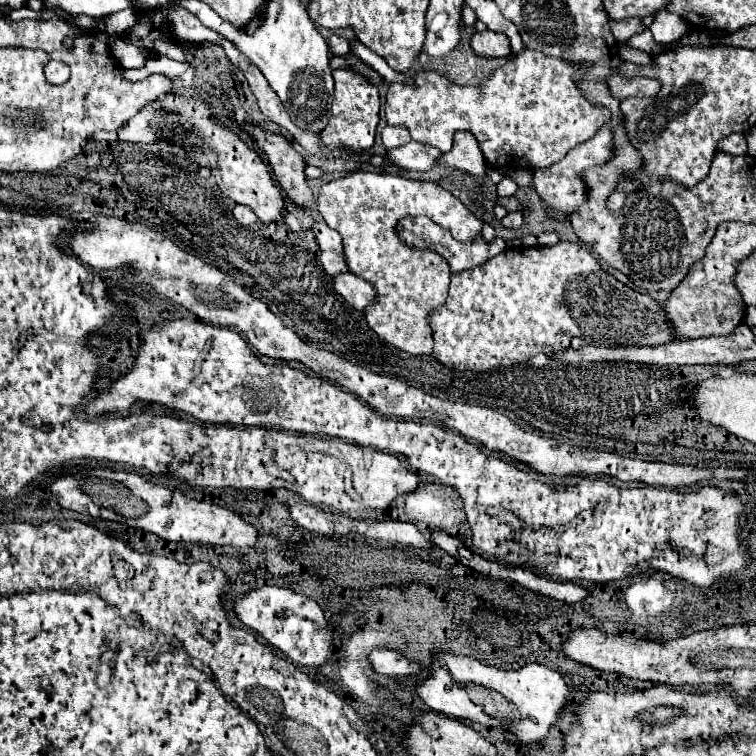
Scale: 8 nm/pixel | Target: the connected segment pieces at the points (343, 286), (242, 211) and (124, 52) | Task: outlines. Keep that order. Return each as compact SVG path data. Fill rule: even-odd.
M343 272L343 274L333 276L333 286L335 286L335 292L341 294L355 310L363 310L365 306L373 304L375 290L363 278Z
M241 204L233 208L233 216L243 226L249 226L249 224L255 224L257 222L257 216L253 214L253 210L249 210L247 206L241 206Z
M121 36L111 38L109 46L111 46L111 54L119 62L119 66L123 66L123 68L141 68L141 66L145 66L145 56L139 52L139 48L135 44L127 42L125 38L121 38Z

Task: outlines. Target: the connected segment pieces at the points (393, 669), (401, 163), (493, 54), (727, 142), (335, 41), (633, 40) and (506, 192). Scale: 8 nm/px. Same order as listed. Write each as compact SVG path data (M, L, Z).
M387 648L373 650L367 660L377 674L389 676L389 678L411 678L419 674L423 668L419 662L407 660L403 654L395 650L387 650Z
M407 142L397 148L389 148L385 152L385 158L393 162L393 166L403 170L429 170L437 162L441 152L433 146L419 144L419 142Z
M483 30L483 32L475 32L471 36L471 48L477 56L485 56L485 58L499 58L499 56L509 56L509 42L503 34L491 32L491 30Z
M733 134L723 138L717 144L717 152L727 152L727 154L747 154L747 140L743 134Z
M335 34L329 38L329 48L331 48L331 52L333 52L335 56L347 56L347 54L351 52L349 40L345 40L345 38L341 38L341 36L335 36Z
M646 29L642 33L635 34L628 40L627 43L630 46L643 50L647 53L656 54L656 43L654 42L652 34L649 29Z
M503 170L503 176L505 176L505 178L503 178L501 184L497 186L497 194L499 194L499 196L513 196L513 194L517 192L517 186L513 184L513 180L509 178L509 174L507 174L505 170Z

